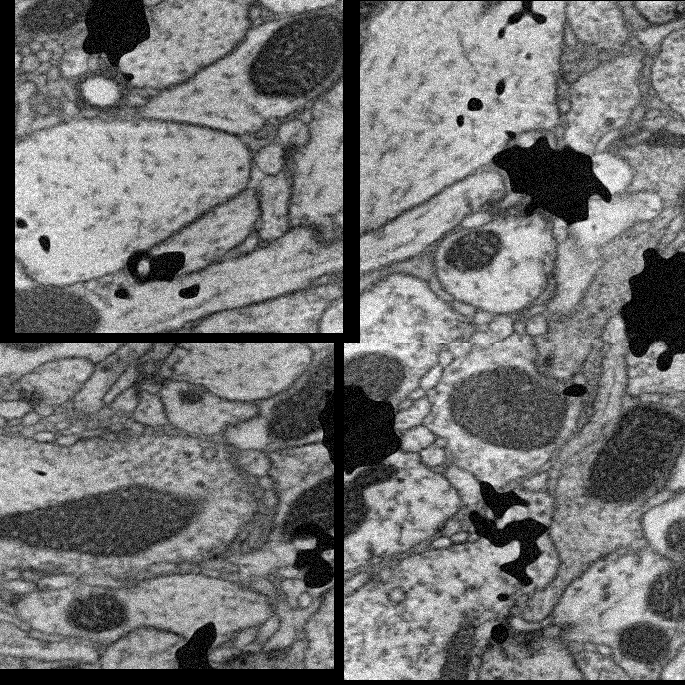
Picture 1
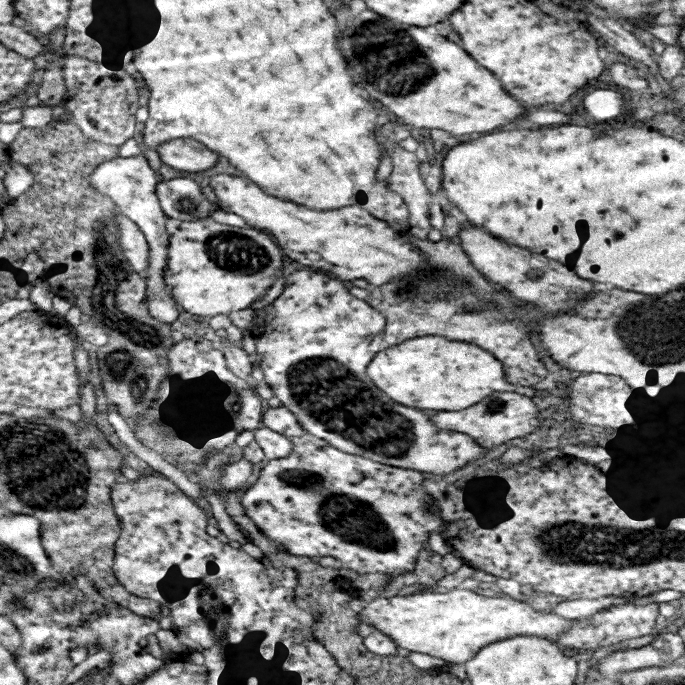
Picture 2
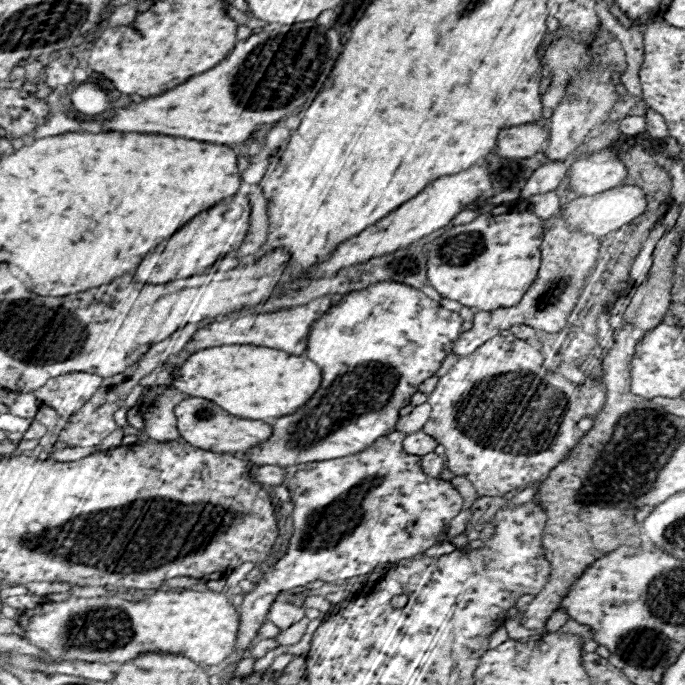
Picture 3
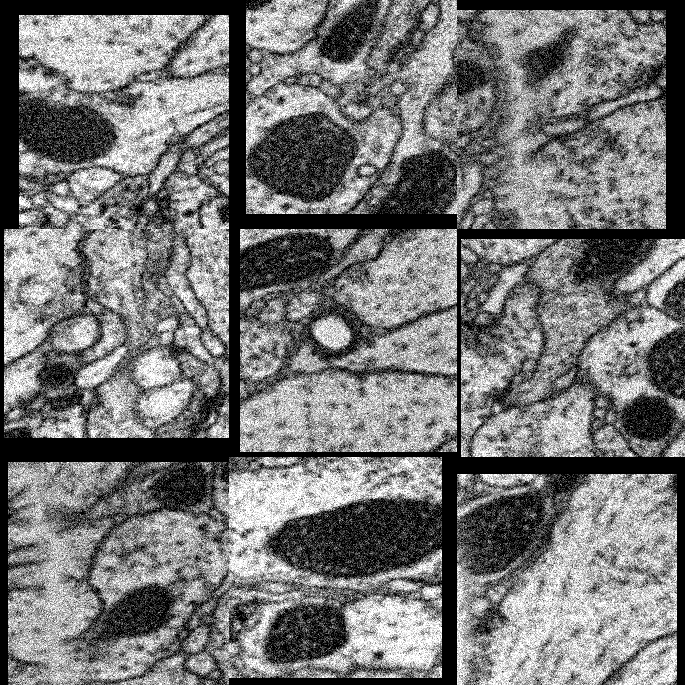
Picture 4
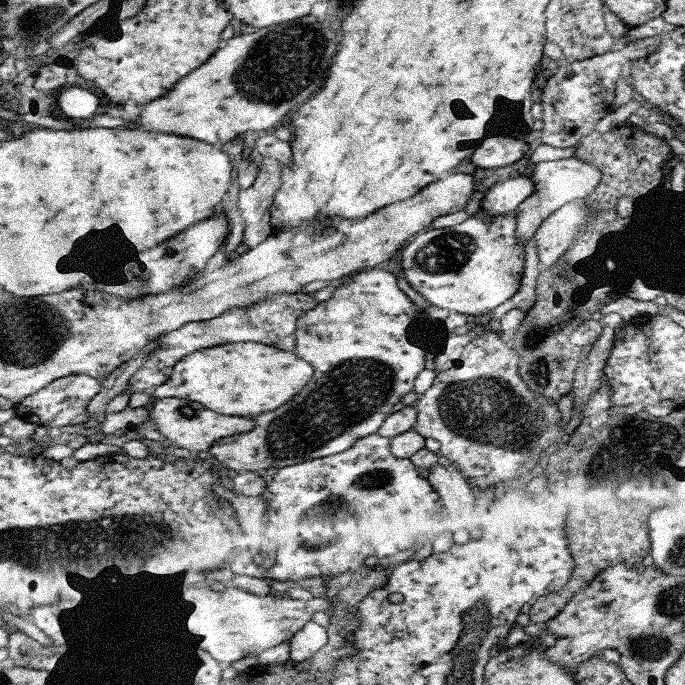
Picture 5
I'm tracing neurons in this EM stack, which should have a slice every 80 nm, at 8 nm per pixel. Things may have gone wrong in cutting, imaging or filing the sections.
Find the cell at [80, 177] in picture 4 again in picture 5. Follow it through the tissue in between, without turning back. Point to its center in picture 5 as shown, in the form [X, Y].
[64, 402]

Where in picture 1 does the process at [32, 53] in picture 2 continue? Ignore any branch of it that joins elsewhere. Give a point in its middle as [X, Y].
[601, 101]

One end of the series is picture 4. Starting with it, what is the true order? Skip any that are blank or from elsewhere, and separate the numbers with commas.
4, 3, 1, 5, 2

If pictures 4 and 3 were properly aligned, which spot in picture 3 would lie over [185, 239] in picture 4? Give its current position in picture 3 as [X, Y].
[640, 41]

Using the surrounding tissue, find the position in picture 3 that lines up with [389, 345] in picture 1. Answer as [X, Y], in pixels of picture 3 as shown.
[388, 350]

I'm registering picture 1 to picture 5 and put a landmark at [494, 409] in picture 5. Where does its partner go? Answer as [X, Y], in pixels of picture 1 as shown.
[502, 403]

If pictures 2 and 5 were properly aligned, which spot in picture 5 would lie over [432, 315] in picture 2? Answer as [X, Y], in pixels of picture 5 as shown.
[245, 316]

